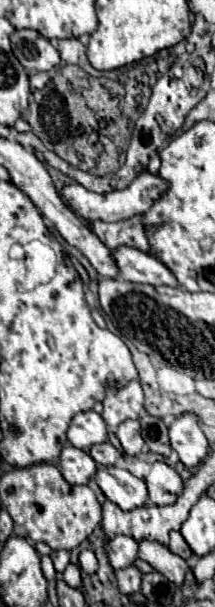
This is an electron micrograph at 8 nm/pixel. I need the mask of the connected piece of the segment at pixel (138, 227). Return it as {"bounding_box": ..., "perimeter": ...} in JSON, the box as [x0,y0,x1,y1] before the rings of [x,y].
{"bounding_box":[92,214,150,252],"perimeter":[[[142,214],[122,222],[108,222],[108,224],[96,220],[92,222],[92,230],[110,250],[116,250],[118,246],[130,246],[142,252],[150,252],[146,250],[146,230],[142,230],[142,222],[138,222],[138,218],[142,218]]]}

